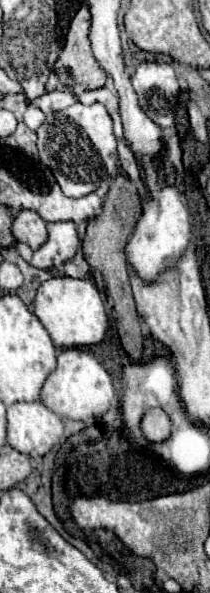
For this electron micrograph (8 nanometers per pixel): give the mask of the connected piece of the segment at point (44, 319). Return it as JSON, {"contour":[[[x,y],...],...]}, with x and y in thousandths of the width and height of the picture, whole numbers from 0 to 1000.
{"contour":[[[243,467],[176,487],[157,508],[157,528],[186,535],[224,562],[271,585],[395,585],[452,582],[500,568],[510,531],[471,491],[433,470],[338,470],[338,467]]]}

